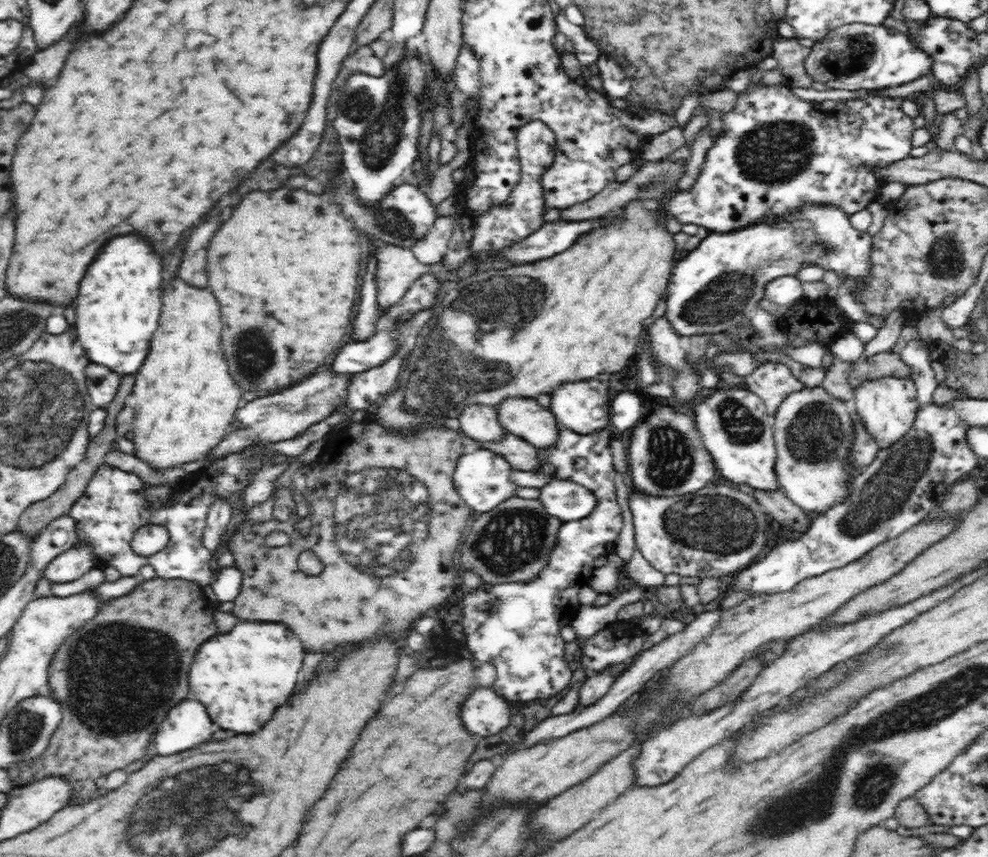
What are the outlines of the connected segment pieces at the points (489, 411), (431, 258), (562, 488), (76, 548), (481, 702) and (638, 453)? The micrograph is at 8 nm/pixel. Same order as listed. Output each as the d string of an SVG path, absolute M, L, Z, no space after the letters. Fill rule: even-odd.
M468 404L460 413L459 421L464 435L479 442L502 440L509 432L500 425L496 408L485 404Z
M438 217L434 226L424 234L424 238L420 238L412 244L410 250L414 253L414 257L423 266L437 269L443 262L443 256L446 254L449 240L456 226L453 217Z
M552 479L539 490L544 509L564 523L588 516L596 508L596 495L574 481Z
M74 543L72 548L52 559L43 570L43 578L51 583L64 583L76 580L95 564L92 559L91 546Z
M490 687L480 688L476 690L476 696L468 700L464 720L468 720L468 728L472 728L472 732L480 734L480 737L498 734L511 724L510 702Z
M660 406L632 430L627 462L632 484L638 492L658 497L680 496L699 491L716 478L712 455L705 447L694 418L686 416L683 409Z

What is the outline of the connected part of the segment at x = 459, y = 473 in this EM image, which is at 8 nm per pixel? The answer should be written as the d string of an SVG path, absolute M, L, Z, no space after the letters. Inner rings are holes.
M484 447L467 450L460 456L453 475L456 491L464 502L474 510L476 514L488 512L496 508L503 500L514 497L518 490L516 483L510 480L512 465L504 459L504 456Z

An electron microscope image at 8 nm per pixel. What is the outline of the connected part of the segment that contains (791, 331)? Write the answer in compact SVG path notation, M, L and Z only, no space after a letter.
M827 298L818 301L805 301L785 308L780 316L782 333L788 343L801 347L809 341L830 346L834 336L850 332L850 318L843 310Z

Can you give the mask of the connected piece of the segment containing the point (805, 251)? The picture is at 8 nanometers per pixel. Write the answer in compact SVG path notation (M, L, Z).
M806 204L796 214L782 222L758 222L728 232L710 232L700 244L683 259L674 263L672 278L667 285L666 317L672 327L686 337L692 334L712 334L730 331L748 318L763 299L765 287L780 276L795 276L804 264L833 270L842 281L862 280L868 276L868 256L872 236L854 230L848 214L830 204Z

